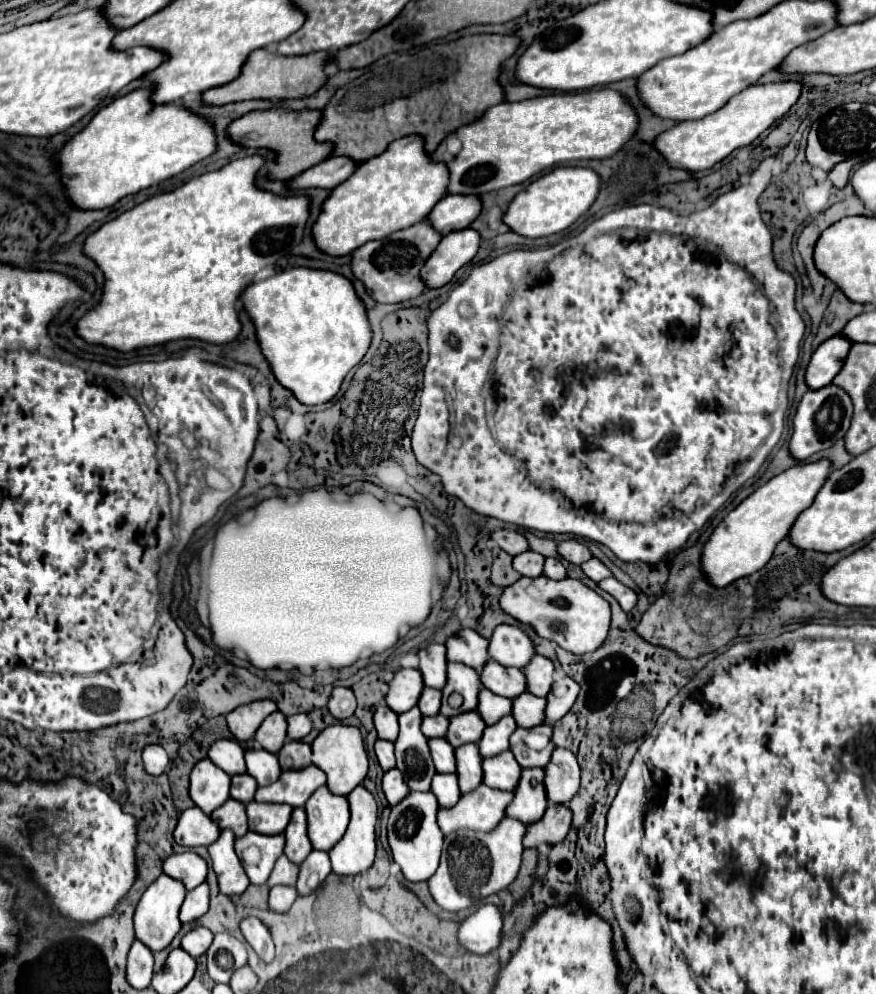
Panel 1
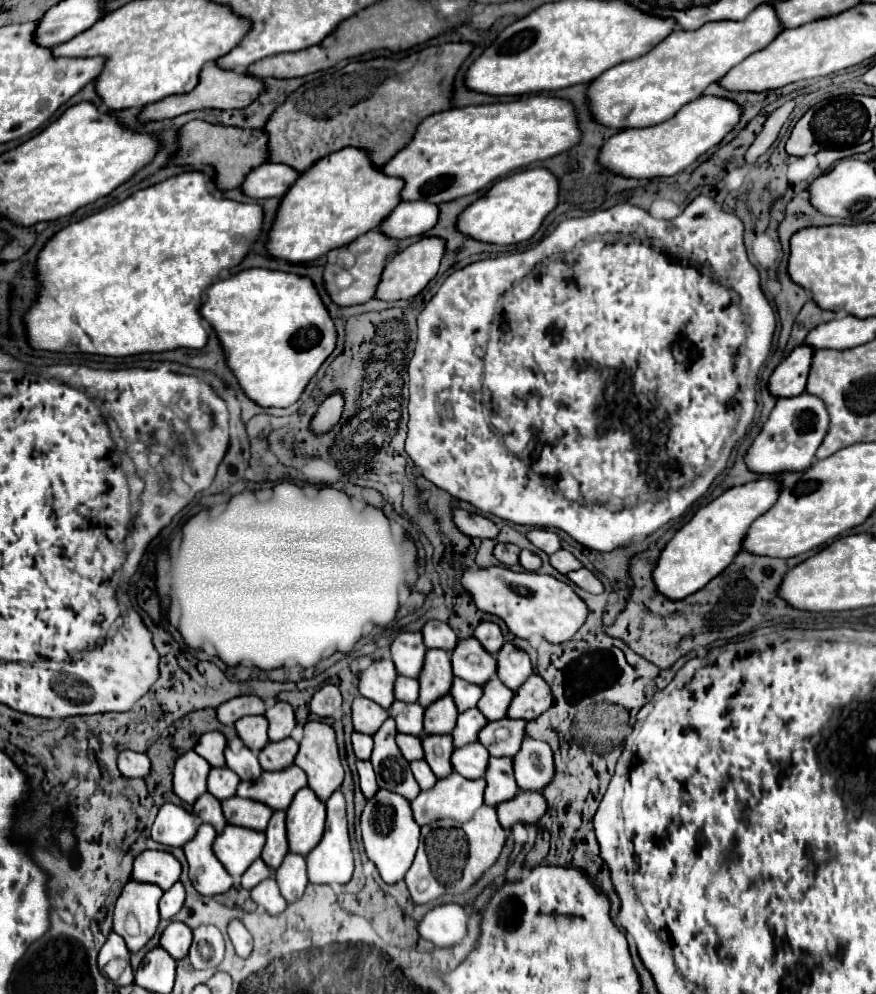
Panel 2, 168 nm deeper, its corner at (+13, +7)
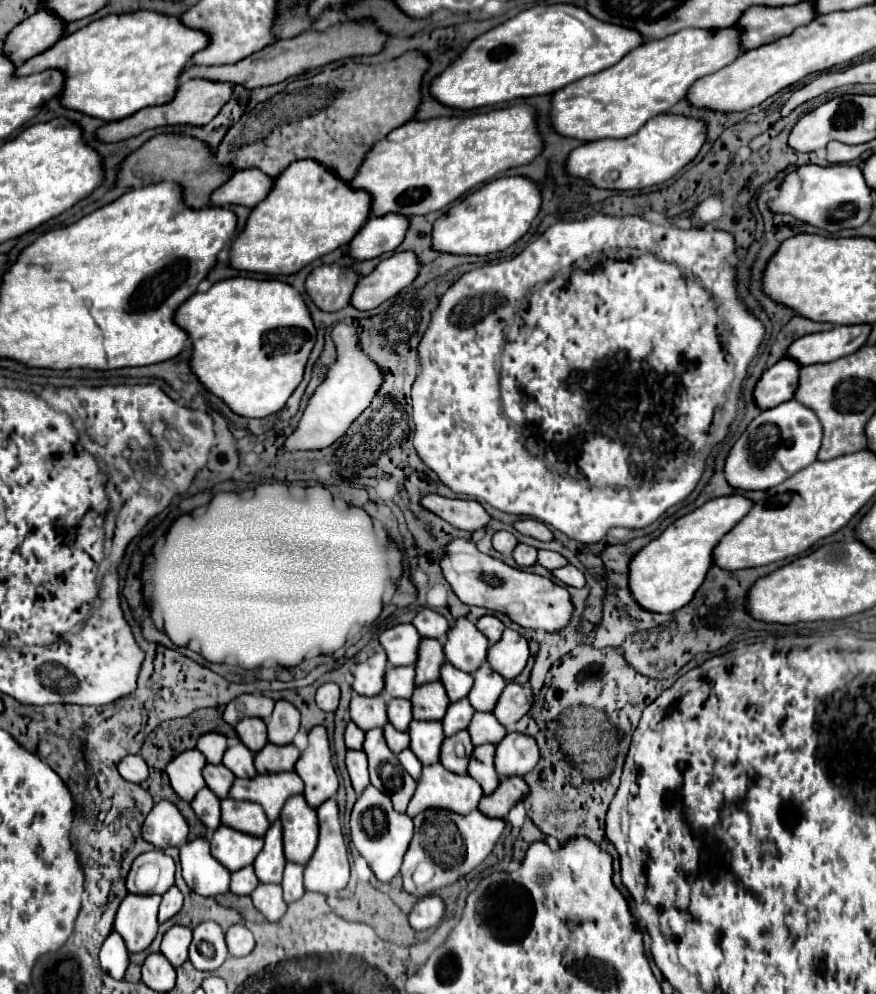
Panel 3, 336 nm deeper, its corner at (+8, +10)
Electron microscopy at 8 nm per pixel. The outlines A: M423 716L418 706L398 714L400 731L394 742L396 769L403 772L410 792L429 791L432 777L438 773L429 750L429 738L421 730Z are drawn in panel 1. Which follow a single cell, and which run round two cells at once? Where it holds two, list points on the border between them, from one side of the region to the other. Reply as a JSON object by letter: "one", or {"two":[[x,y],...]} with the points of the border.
{"A":"one"}

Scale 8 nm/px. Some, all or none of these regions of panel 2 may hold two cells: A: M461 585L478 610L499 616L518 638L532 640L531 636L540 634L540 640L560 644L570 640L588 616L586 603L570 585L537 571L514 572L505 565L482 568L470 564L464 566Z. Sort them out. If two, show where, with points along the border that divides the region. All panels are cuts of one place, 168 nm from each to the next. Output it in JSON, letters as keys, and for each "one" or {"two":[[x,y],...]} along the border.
{"A":"one"}

